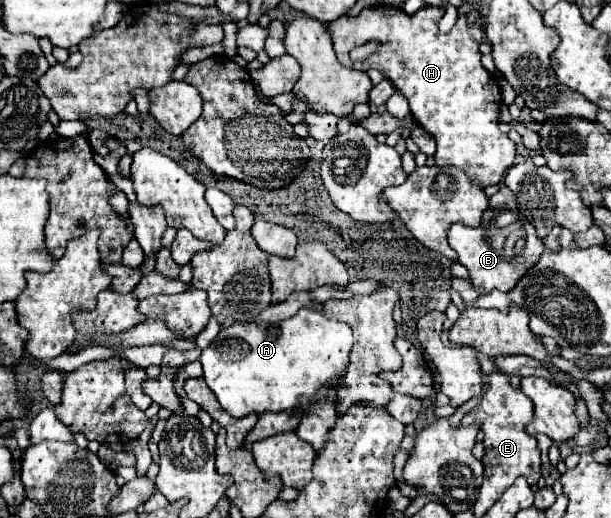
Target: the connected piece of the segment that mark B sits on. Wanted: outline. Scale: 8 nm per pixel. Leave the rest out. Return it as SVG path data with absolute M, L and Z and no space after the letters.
M528 222L528 236L524 236L522 230L504 232L504 228L498 228L496 232L492 232L490 228L482 228L482 226L470 228L464 224L452 224L448 230L448 244L458 252L458 262L468 268L470 280L480 294L488 294L492 290L508 292L526 274L526 270L536 264L536 260L544 250L560 248L558 244L560 230L562 230L560 226L554 226L552 234L548 234L546 238L538 238L530 222Z

